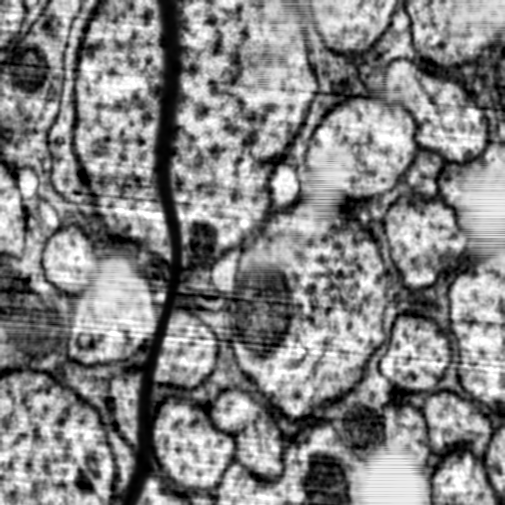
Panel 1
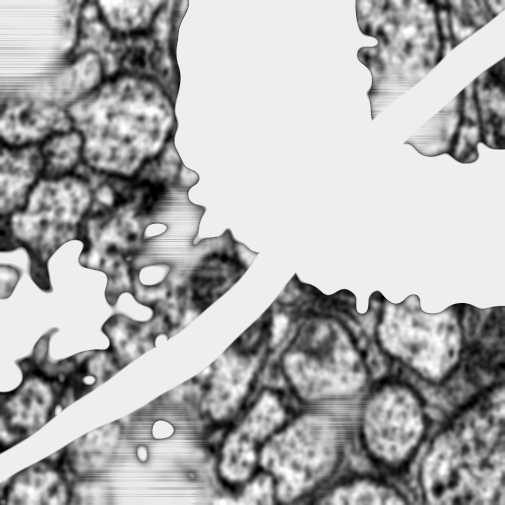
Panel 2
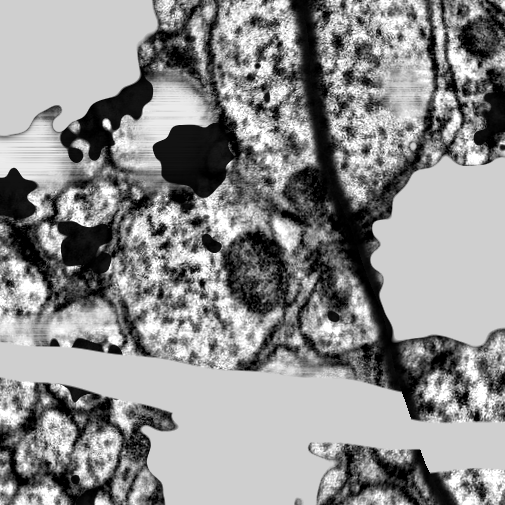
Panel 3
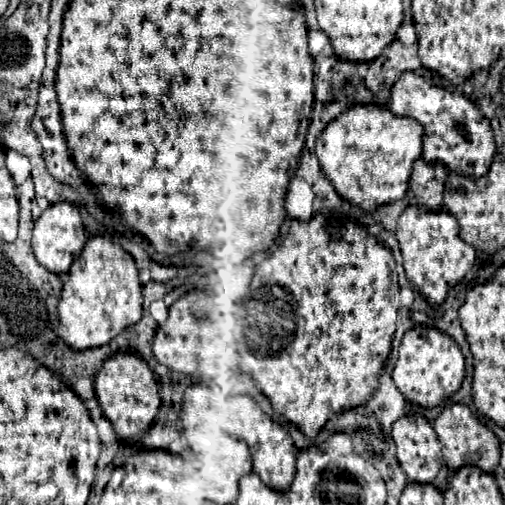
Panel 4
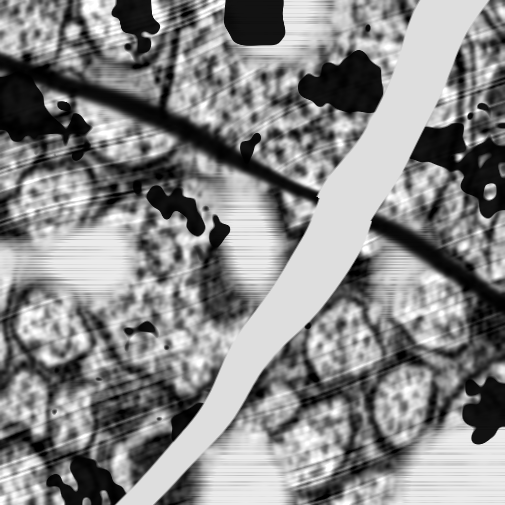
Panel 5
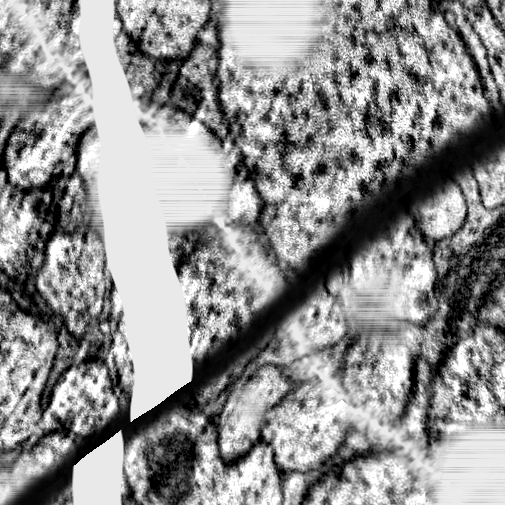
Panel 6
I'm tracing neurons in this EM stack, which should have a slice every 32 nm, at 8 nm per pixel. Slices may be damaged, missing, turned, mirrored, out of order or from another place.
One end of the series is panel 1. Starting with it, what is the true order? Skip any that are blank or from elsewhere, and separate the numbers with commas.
1, 5, 6, 4, 3, 2

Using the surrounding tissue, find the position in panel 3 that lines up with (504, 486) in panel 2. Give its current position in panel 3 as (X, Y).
(462, 494)

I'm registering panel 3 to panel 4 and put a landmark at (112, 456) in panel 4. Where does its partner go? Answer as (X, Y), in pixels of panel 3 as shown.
(417, 487)

